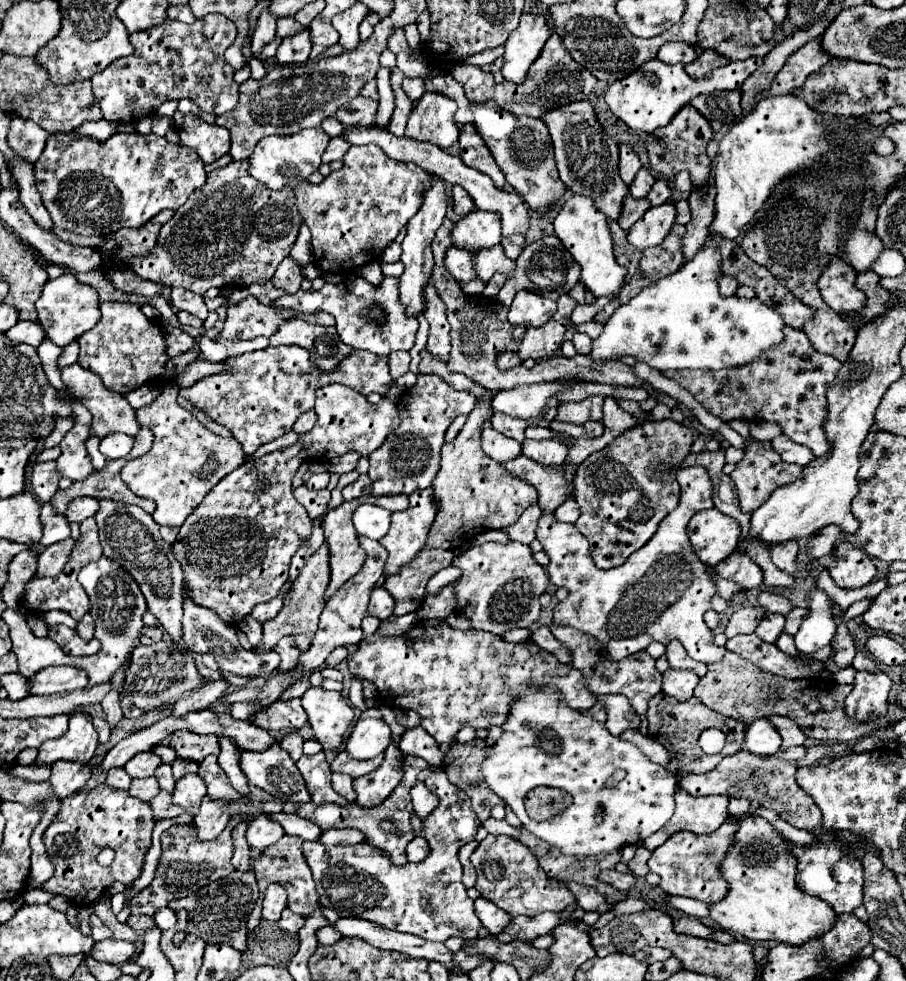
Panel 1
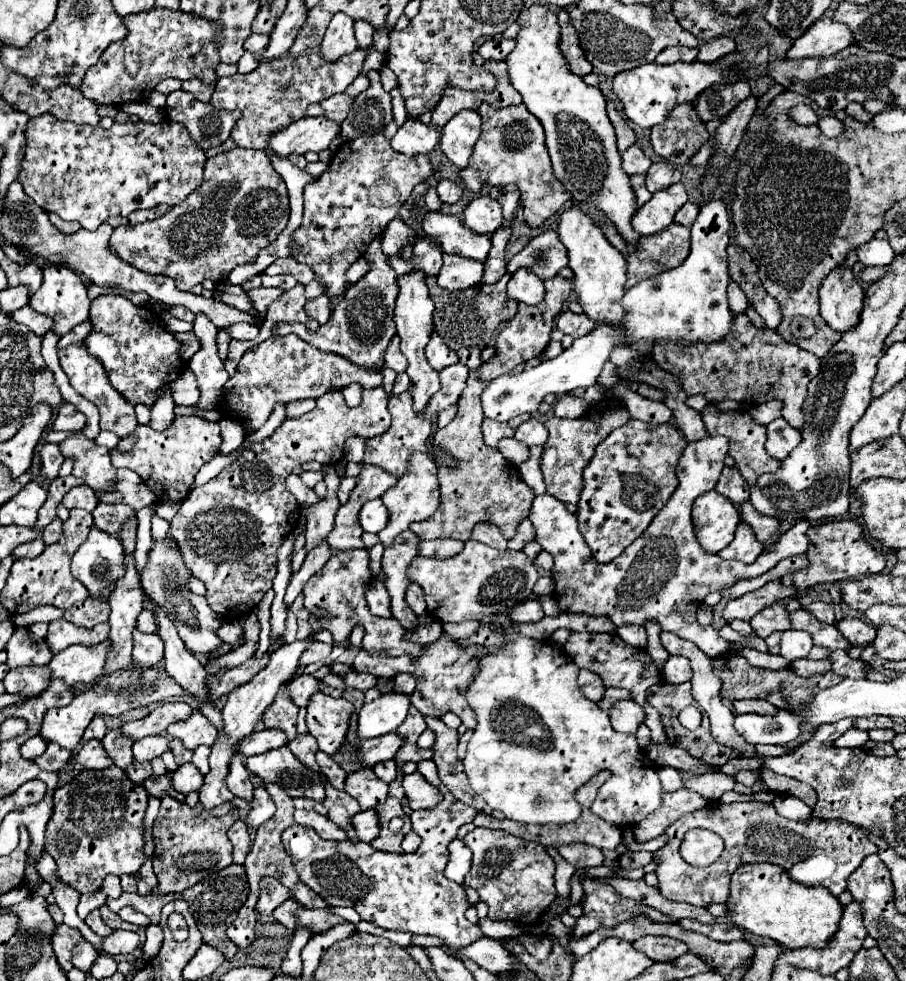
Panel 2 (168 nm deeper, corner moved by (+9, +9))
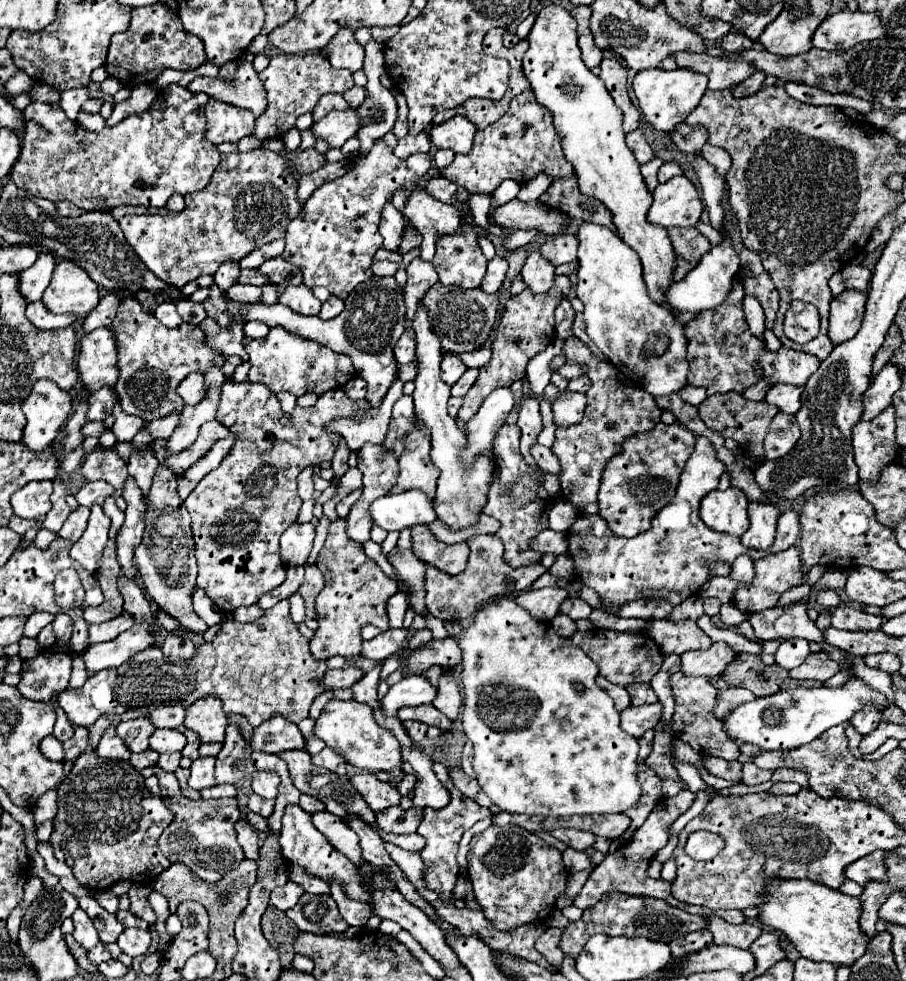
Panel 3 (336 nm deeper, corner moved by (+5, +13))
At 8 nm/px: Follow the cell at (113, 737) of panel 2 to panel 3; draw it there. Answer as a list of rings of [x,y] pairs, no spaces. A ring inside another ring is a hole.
[[[150,717],[132,719],[132,721],[124,721],[118,725],[118,735],[124,739],[128,749],[134,753],[142,753],[148,749],[148,739],[152,737],[154,731],[156,727],[152,725]]]

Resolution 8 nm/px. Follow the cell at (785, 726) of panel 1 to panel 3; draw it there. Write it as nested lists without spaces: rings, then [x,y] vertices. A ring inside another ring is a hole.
[[[722,687],[718,697],[716,697],[716,705],[714,705],[712,713],[714,713],[716,719],[722,719],[724,715],[728,715],[728,711],[732,711],[732,707],[738,707],[740,703],[746,703],[746,701],[752,701],[752,699],[756,699],[756,697],[748,689]]]

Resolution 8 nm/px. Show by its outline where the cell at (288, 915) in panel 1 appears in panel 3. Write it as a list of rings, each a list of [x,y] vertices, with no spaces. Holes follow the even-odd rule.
[[[304,893],[300,903],[286,911],[300,931],[324,935],[324,933],[342,933],[348,929],[348,923],[342,919],[336,901],[330,895],[312,895]]]

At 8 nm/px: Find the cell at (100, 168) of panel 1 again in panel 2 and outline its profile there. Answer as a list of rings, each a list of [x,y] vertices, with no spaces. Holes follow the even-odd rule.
[[[40,115],[28,121],[26,155],[18,181],[24,193],[46,213],[56,213],[64,221],[78,221],[84,229],[96,229],[114,215],[130,215],[136,209],[152,209],[160,203],[182,203],[200,183],[206,163],[204,151],[188,135],[188,129],[176,121],[152,123],[114,123],[110,129],[100,125],[76,125],[58,121],[52,115]]]

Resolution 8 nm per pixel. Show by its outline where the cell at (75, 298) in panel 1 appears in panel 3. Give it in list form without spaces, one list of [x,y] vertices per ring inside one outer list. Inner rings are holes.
[[[62,259],[56,263],[52,281],[42,297],[44,305],[54,313],[76,313],[86,317],[100,301],[98,285],[76,263]]]

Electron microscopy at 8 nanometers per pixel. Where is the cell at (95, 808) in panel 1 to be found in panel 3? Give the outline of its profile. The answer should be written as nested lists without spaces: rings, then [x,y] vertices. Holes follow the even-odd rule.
[[[88,751],[74,761],[72,771],[58,785],[58,815],[50,843],[56,859],[64,861],[88,889],[110,889],[118,881],[152,883],[170,867],[158,849],[158,837],[172,819],[172,809],[146,789],[144,777],[128,761],[104,759]]]

